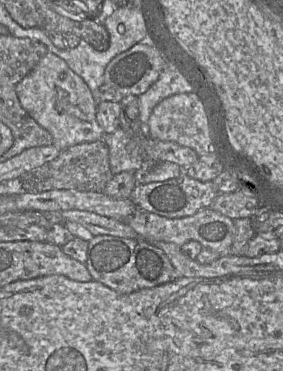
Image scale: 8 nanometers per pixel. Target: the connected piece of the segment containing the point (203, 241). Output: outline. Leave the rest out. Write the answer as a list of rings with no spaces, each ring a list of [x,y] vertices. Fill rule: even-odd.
[[[210,207],[200,210],[194,215],[181,218],[167,218],[137,209],[126,222],[141,239],[148,242],[163,241],[182,246],[188,241],[197,241],[204,248],[211,249],[220,254],[229,253],[235,235],[234,220]]]

